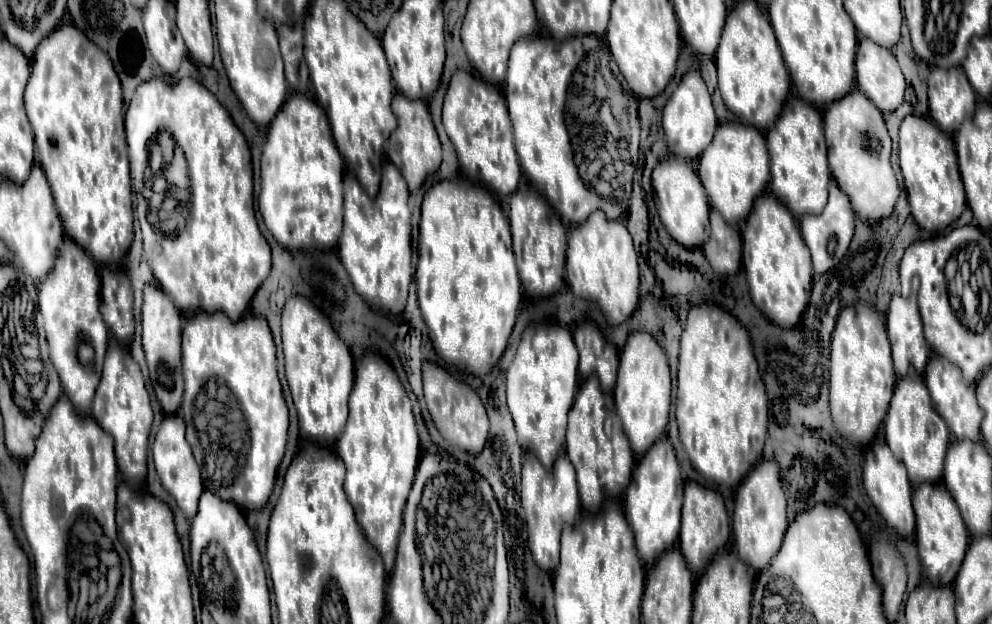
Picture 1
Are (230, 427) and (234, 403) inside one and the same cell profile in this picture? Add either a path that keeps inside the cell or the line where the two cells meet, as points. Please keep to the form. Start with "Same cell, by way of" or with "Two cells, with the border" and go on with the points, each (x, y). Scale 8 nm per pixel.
Same cell, by way of (237, 417)

